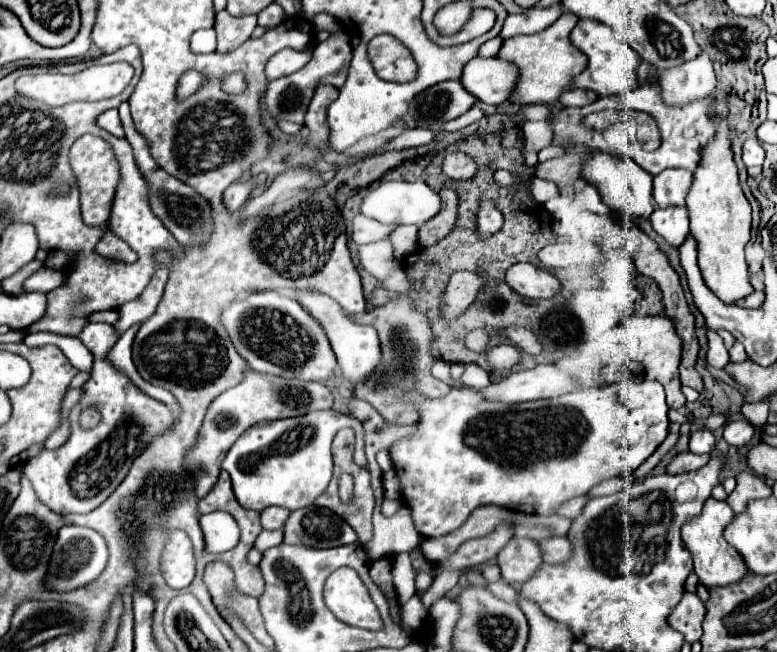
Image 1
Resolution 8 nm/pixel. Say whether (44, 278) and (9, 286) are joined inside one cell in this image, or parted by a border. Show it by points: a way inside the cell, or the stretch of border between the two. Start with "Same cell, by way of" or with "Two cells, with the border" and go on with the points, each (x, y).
Two cells, with the border (26, 292), (26, 290), (23, 287), (25, 281), (31, 275), (33, 275), (45, 266)

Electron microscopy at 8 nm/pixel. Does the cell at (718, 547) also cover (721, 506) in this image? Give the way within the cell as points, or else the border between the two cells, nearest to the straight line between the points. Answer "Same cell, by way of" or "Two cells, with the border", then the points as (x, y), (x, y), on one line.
Same cell, by way of (709, 523)

